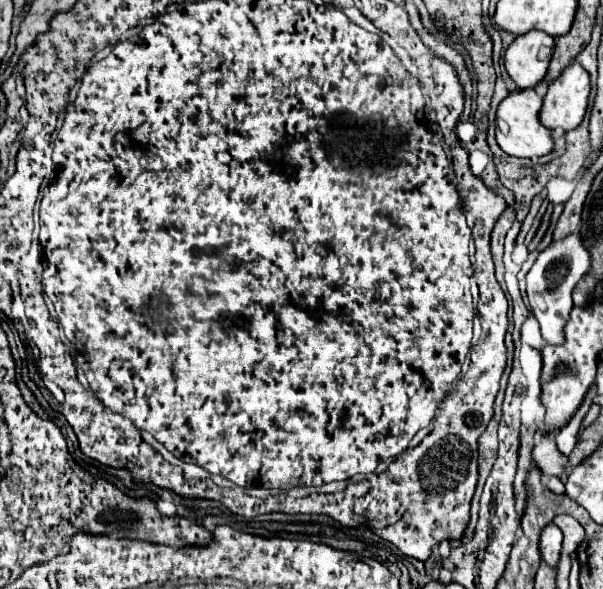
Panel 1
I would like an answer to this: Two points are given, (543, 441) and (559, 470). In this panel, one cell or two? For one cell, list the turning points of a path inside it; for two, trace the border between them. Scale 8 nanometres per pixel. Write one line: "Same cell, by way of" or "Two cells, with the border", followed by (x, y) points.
Same cell, by way of (544, 457)

